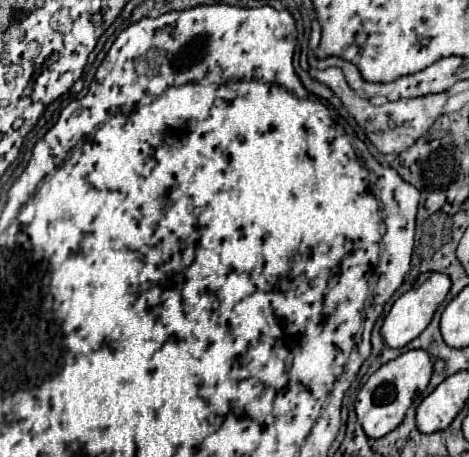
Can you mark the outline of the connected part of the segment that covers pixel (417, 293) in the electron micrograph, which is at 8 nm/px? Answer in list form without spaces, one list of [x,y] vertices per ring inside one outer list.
[[[421,273],[419,279],[413,283],[413,287],[393,303],[391,311],[383,319],[381,335],[383,335],[385,343],[393,349],[401,349],[409,341],[413,341],[417,335],[421,335],[425,331],[425,327],[429,325],[429,321],[433,319],[437,307],[445,301],[449,287],[451,287],[451,281],[445,273]]]

